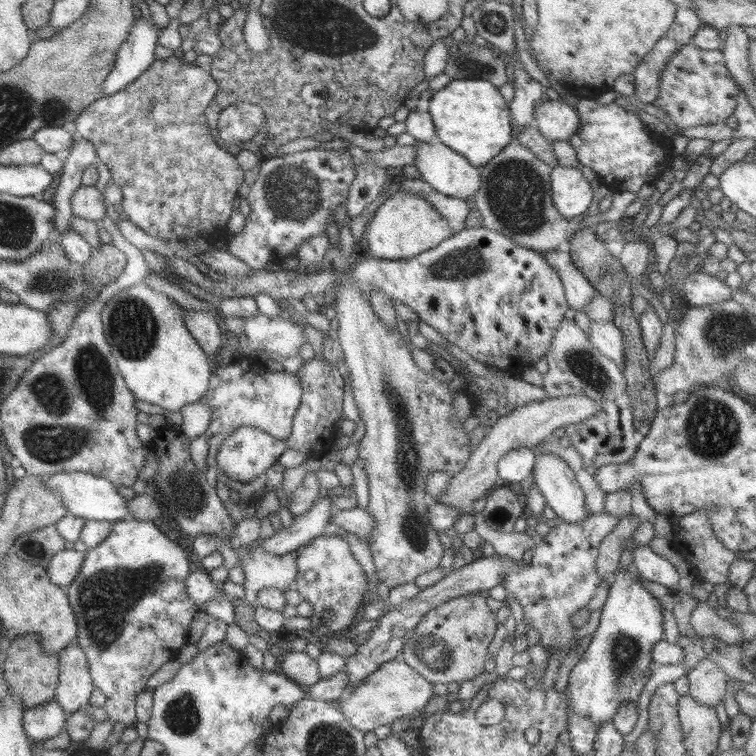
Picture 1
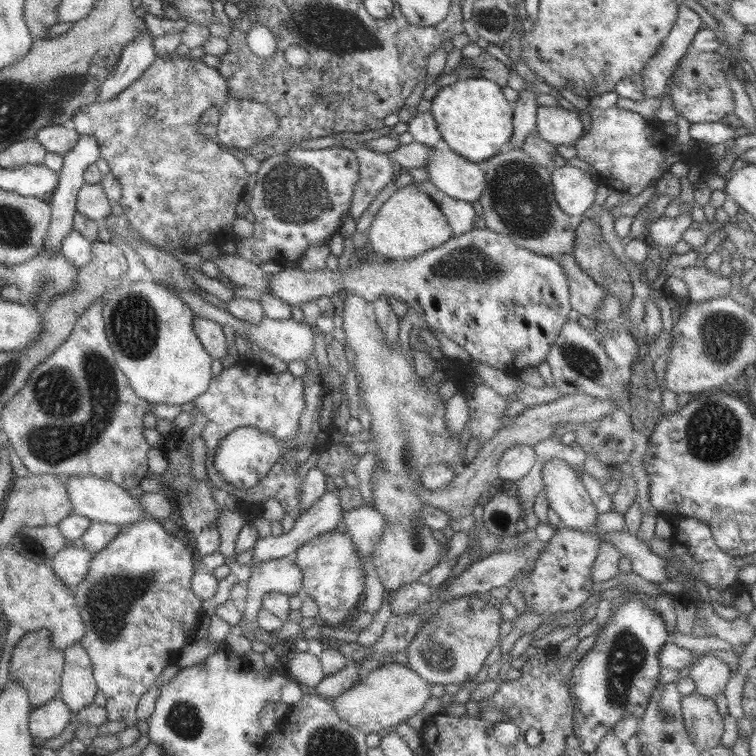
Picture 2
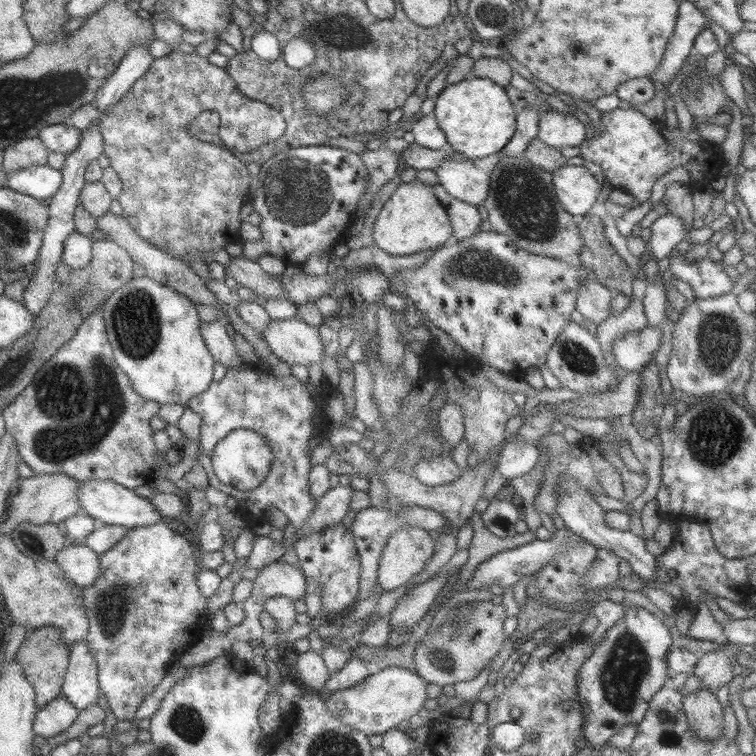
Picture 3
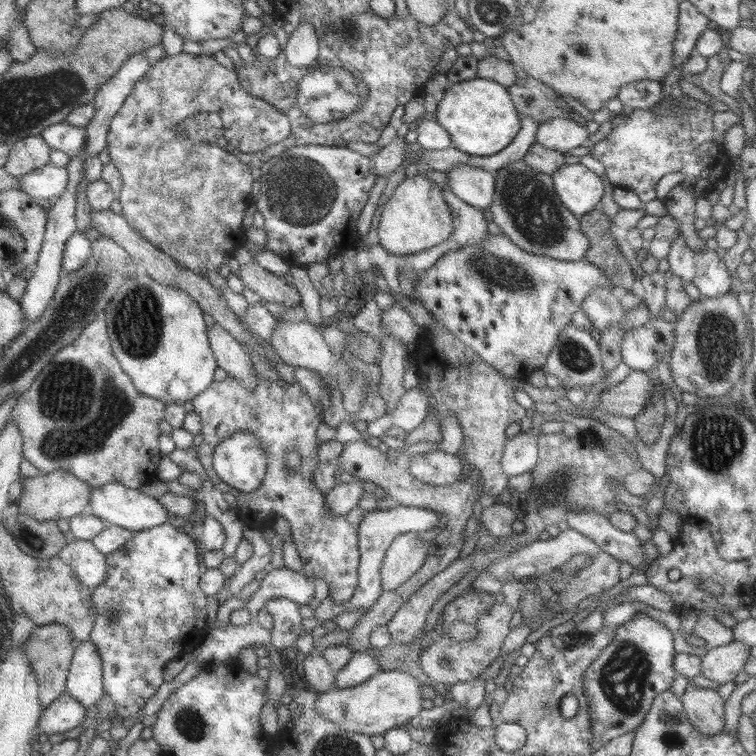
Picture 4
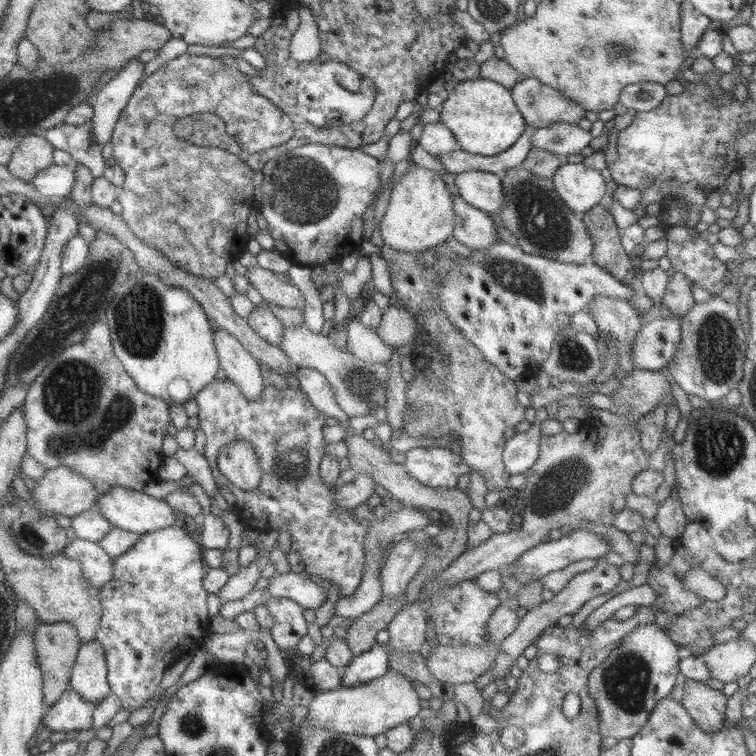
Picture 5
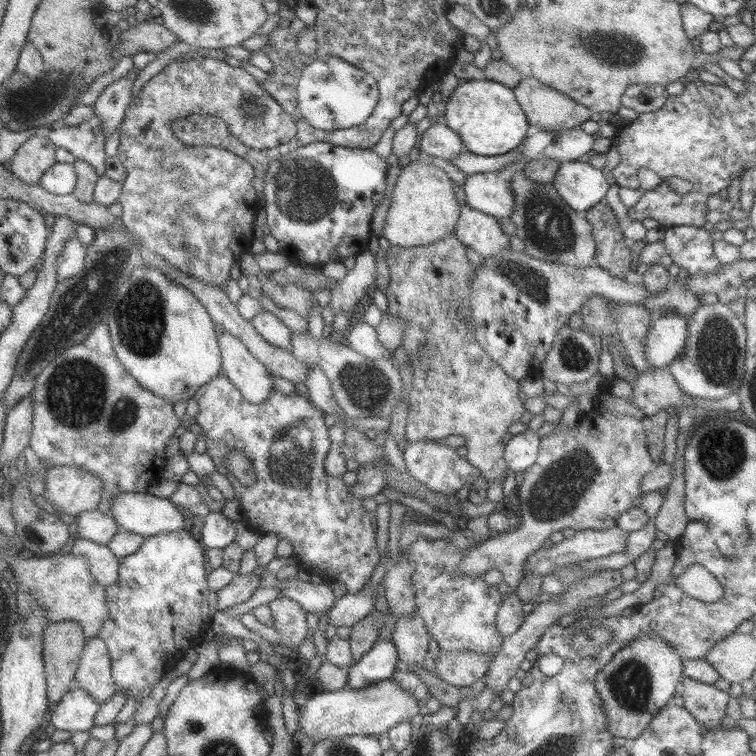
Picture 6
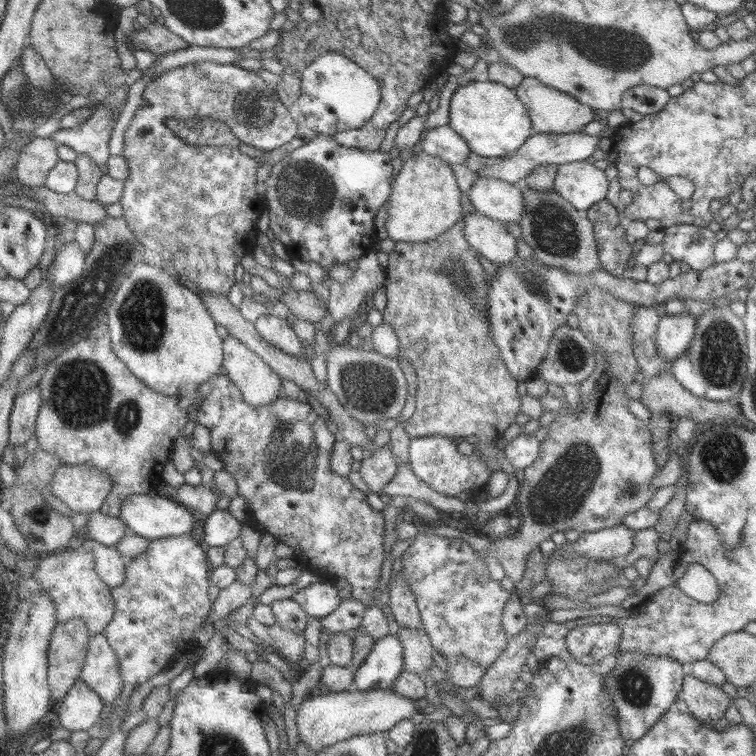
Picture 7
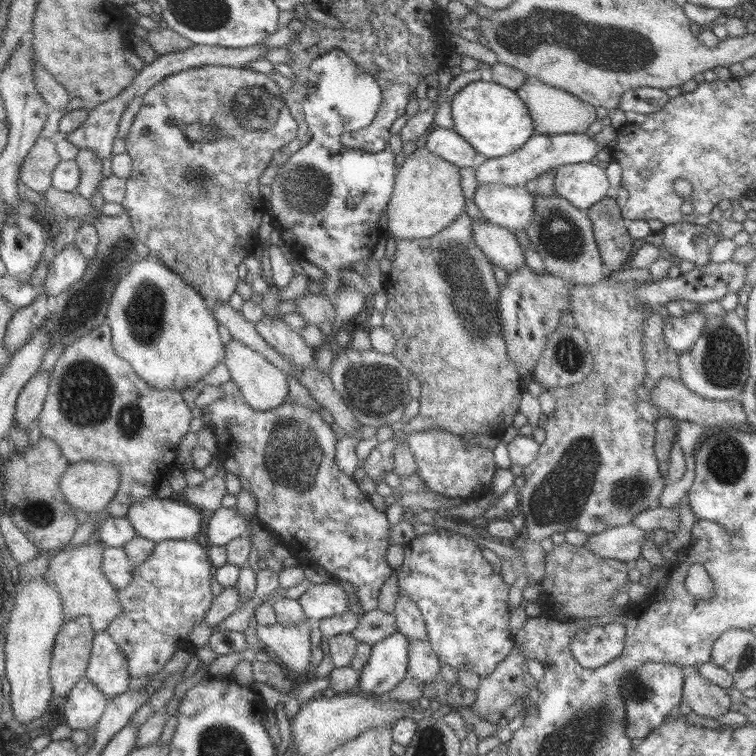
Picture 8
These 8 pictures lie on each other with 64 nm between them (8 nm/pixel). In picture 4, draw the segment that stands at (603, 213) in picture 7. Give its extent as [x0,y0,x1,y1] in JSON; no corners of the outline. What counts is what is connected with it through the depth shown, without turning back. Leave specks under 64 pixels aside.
[578,209,635,292]

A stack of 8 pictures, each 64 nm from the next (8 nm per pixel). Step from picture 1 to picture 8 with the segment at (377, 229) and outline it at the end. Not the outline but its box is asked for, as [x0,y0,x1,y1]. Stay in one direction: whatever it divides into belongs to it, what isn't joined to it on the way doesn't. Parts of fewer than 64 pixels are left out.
[386,146,464,240]

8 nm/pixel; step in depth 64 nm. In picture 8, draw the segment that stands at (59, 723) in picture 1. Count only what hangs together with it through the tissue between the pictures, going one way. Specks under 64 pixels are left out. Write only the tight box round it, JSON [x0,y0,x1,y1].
[63,676,107,731]

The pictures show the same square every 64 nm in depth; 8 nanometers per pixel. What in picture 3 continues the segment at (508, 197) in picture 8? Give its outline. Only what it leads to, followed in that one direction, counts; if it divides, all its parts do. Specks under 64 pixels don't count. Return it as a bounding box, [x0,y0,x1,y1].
[432,153,489,207]

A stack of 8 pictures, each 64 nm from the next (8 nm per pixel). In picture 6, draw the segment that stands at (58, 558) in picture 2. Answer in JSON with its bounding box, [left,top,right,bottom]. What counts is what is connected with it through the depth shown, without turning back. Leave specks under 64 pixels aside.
[66,537,120,587]

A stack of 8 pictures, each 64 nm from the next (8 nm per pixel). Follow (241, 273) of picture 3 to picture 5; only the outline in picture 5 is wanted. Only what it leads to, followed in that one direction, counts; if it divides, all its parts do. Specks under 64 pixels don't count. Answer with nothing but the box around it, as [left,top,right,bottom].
[246,264,307,313]

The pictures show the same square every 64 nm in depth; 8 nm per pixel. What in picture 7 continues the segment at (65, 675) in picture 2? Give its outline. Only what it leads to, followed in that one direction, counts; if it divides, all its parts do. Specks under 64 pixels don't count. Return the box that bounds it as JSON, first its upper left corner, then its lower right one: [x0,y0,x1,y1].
[78,633,124,704]

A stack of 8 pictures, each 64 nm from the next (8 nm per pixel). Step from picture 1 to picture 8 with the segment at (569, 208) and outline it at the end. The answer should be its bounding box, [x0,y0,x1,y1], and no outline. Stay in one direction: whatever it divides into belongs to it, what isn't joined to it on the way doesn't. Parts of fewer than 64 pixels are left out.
[553,164,609,211]

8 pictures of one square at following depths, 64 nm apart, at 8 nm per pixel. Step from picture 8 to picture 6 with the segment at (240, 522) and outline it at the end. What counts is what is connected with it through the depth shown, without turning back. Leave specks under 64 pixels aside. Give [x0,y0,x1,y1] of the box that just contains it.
[201,513,235,549]

